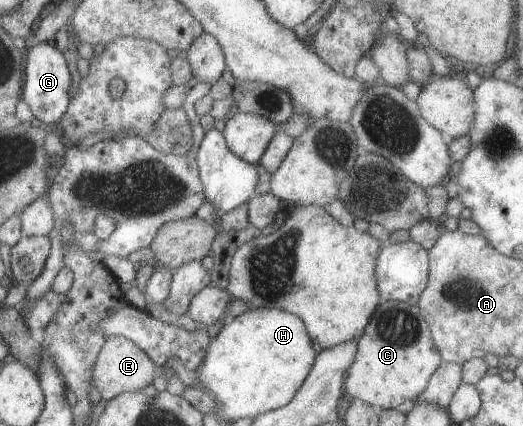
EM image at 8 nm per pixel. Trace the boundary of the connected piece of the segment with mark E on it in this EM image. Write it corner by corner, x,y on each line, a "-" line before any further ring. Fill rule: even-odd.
116,334
103,345
95,367
96,397
110,401
124,392
143,391
158,376
158,365
151,355
127,336

